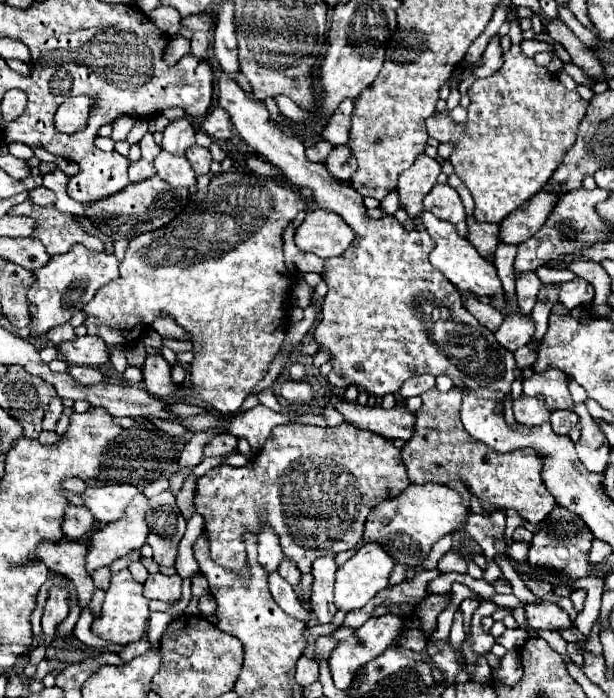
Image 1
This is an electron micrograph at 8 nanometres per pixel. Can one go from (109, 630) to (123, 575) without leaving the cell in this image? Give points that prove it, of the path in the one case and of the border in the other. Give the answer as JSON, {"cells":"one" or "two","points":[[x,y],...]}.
{"cells":"one","points":[[118,622],[118,585]]}

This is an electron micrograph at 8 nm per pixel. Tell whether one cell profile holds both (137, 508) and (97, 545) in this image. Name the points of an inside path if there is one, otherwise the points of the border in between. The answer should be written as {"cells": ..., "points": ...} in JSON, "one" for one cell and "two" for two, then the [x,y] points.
{"cells":"one","points":[[120,530]]}

